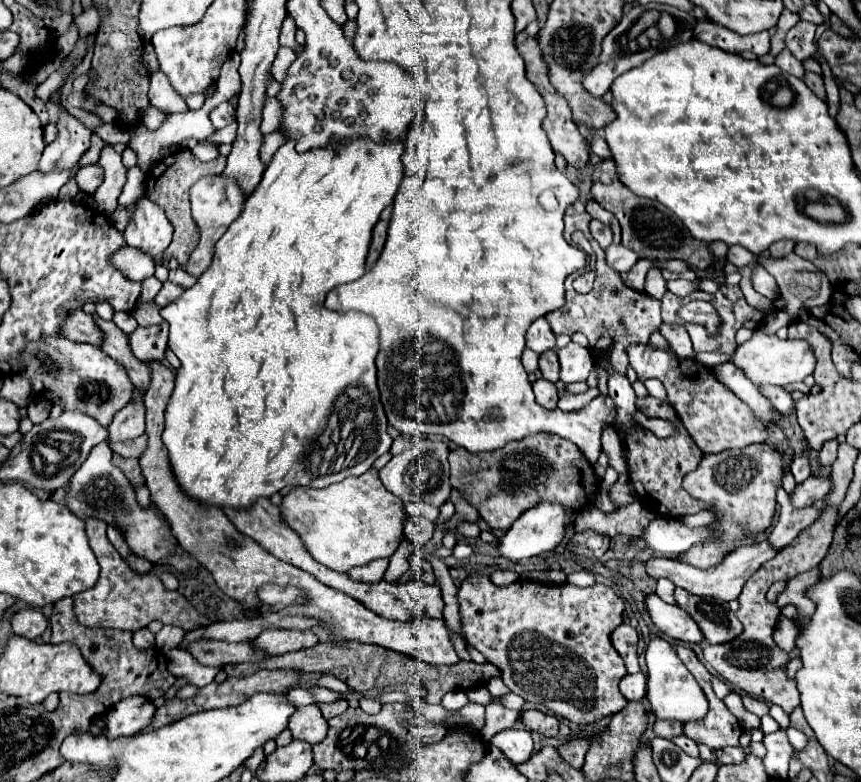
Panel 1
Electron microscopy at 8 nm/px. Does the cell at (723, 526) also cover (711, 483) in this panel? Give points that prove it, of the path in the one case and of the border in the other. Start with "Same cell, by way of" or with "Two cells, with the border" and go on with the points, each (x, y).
Same cell, by way of (723, 503)

